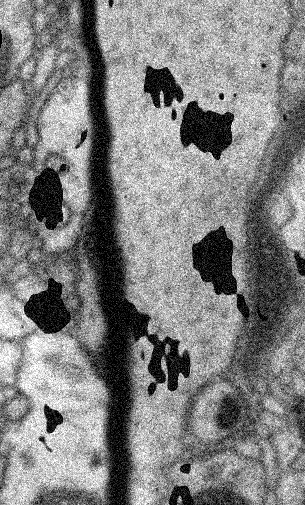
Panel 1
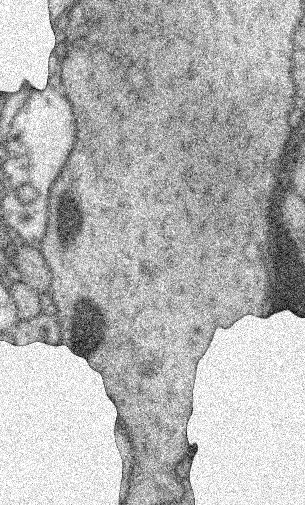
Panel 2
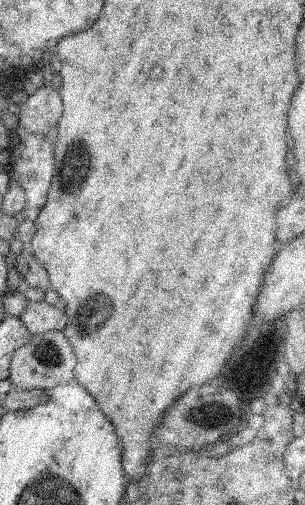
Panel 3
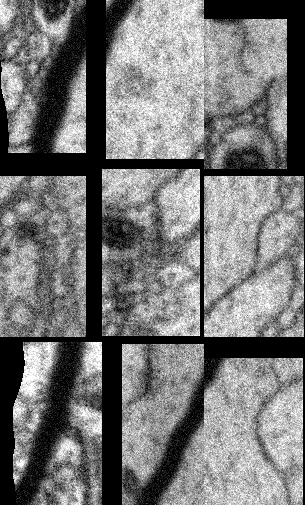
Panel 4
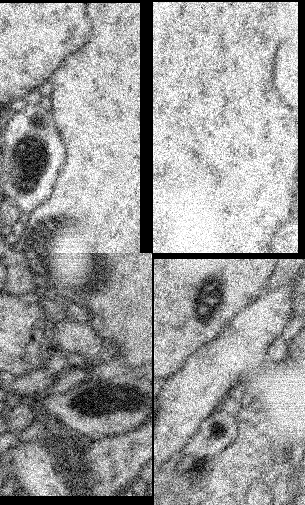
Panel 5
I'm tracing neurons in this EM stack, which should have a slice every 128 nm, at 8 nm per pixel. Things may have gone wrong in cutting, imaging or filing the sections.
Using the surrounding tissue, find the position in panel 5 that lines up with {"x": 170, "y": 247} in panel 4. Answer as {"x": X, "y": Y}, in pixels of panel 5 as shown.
{"x": 190, "y": 429}

